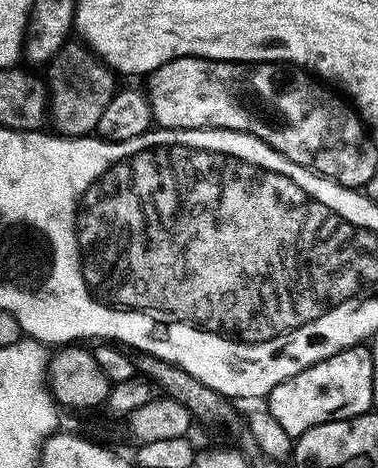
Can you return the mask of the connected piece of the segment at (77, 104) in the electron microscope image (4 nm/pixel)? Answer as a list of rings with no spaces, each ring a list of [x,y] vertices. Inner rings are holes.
[[[68,43],[54,58],[55,74],[49,77],[49,121],[64,137],[85,137],[99,128],[101,114],[117,92],[117,74],[86,44]]]

